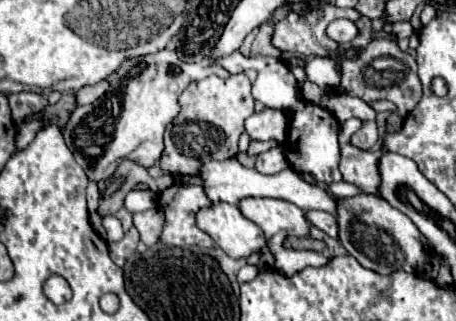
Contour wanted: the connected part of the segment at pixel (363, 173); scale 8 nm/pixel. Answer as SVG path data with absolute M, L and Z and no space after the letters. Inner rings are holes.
M349 118L341 124L339 130L339 144L341 144L341 174L343 180L357 186L361 194L375 194L379 196L379 158L381 152L365 152L349 144L351 134L355 134L363 126L361 118Z

